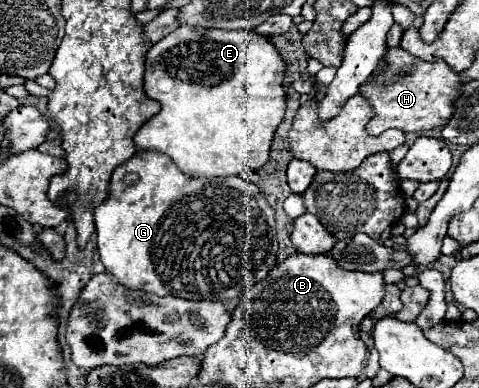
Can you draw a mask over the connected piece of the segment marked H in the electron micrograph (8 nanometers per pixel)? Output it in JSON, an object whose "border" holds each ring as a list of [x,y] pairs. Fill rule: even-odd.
{"border":[[[402,48],[386,50],[386,60],[390,62],[388,70],[382,74],[372,74],[372,78],[360,86],[376,116],[368,122],[368,132],[372,136],[380,136],[388,128],[396,128],[402,132],[426,132],[434,128],[444,128],[446,122],[454,114],[454,102],[462,94],[462,80],[444,60],[424,62],[408,56]],[[412,66],[412,74],[400,76],[398,70]]]}

